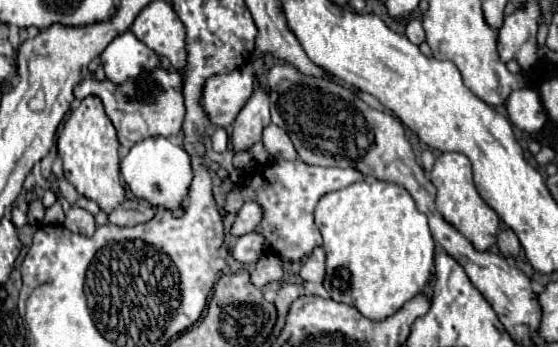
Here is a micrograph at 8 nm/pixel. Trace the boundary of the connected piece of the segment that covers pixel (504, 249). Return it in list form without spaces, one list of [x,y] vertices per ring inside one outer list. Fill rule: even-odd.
[[[504,229],[498,235],[498,249],[504,257],[516,257],[520,253],[520,241],[512,229]]]

